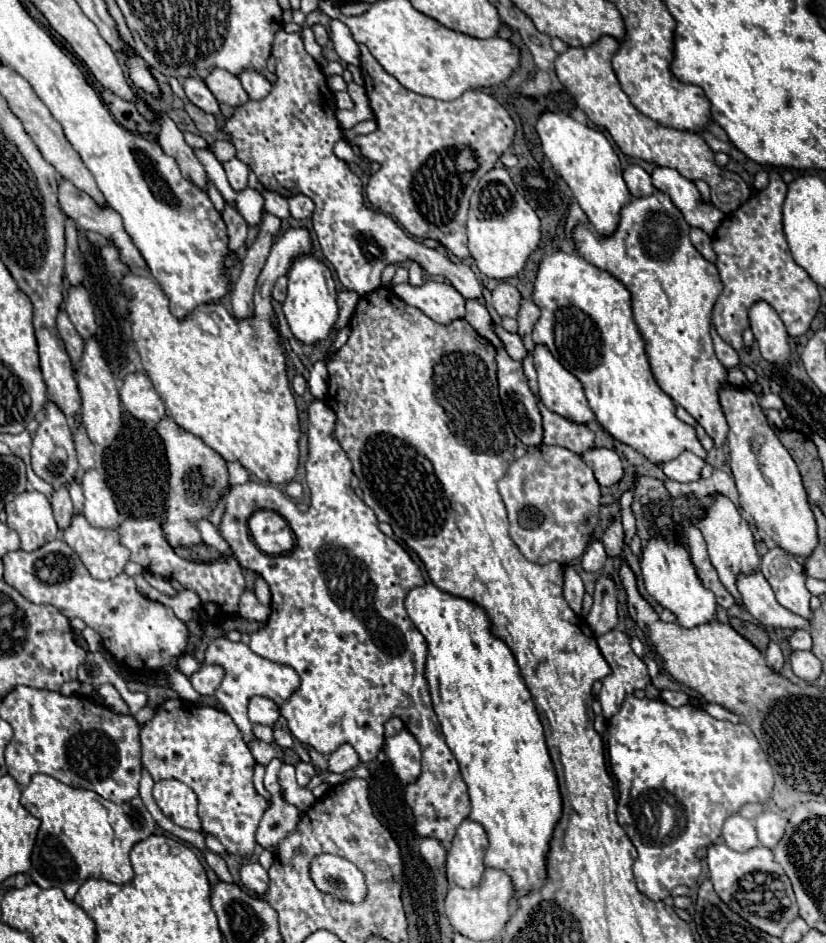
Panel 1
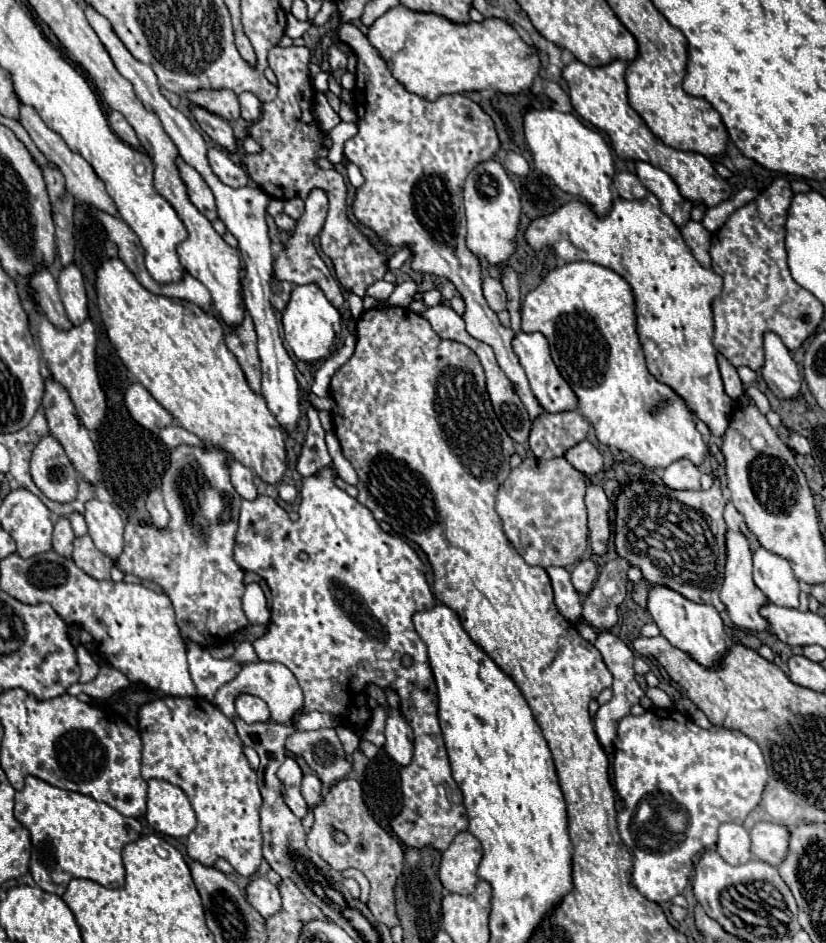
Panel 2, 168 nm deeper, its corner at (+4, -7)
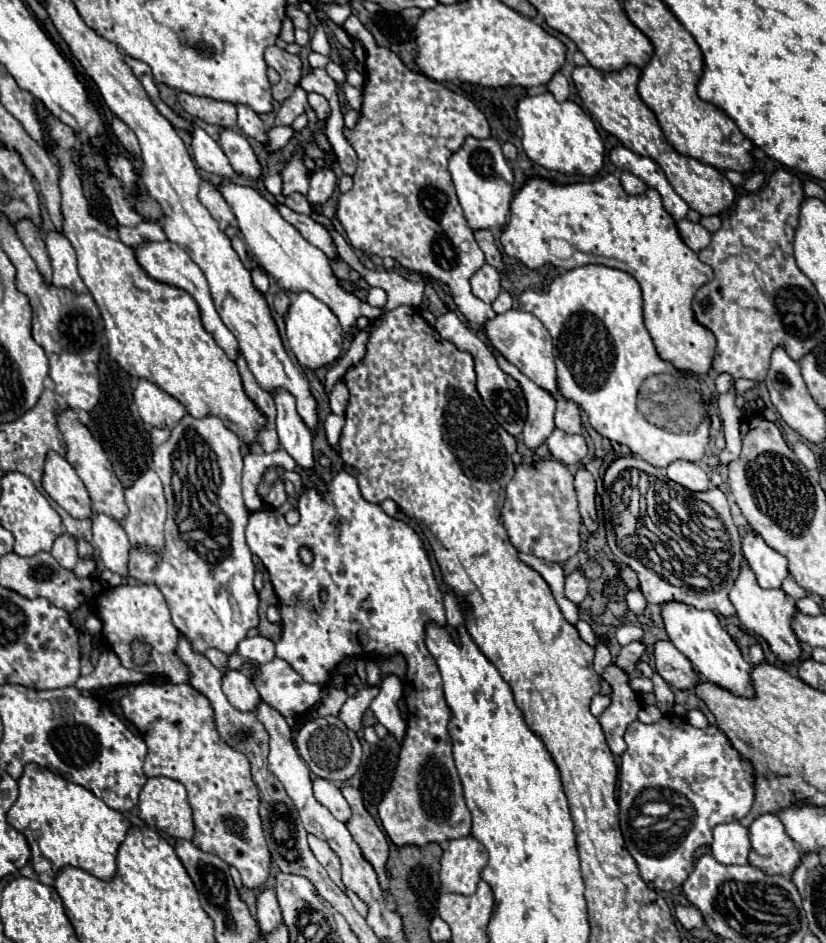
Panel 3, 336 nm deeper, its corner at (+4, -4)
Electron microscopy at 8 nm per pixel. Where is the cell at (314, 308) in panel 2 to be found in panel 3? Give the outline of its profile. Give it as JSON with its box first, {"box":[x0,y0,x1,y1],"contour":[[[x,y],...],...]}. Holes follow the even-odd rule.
{"box":[287,292,343,370],"contour":[[[301,292],[295,296],[289,312],[287,312],[287,340],[289,346],[299,360],[301,366],[307,366],[311,370],[323,368],[331,362],[335,362],[343,354],[343,330],[337,320],[337,316],[329,310],[327,304],[317,300],[309,292]]]}

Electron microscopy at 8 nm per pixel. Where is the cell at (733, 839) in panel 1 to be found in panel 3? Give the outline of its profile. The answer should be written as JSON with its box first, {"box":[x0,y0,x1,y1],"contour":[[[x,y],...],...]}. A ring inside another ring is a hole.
{"box":[711,822,749,864],"contour":[[[739,822],[719,824],[713,830],[711,854],[721,864],[747,864],[749,854],[749,834]]]}

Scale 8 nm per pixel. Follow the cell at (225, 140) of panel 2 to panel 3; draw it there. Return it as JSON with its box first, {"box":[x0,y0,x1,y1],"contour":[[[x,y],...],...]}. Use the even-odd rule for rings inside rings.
{"box":[219,128,263,184],"contour":[[[227,128],[227,130],[223,130],[219,144],[221,144],[225,156],[229,158],[233,170],[235,170],[239,176],[247,178],[247,180],[253,182],[253,184],[261,178],[261,170],[263,170],[263,168],[261,168],[261,164],[259,164],[259,160],[257,160],[255,150],[253,150],[251,144],[247,142],[247,138],[243,138],[239,132]]]}

